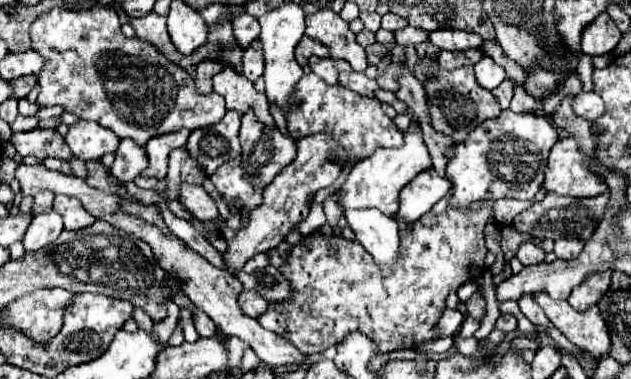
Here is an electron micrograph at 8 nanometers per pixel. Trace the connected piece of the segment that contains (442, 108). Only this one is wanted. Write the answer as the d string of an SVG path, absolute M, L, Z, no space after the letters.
M462 66L456 70L438 70L436 76L426 84L426 94L434 130L450 136L456 144L462 142L484 120L496 118L502 110L494 94L476 82L472 66Z

